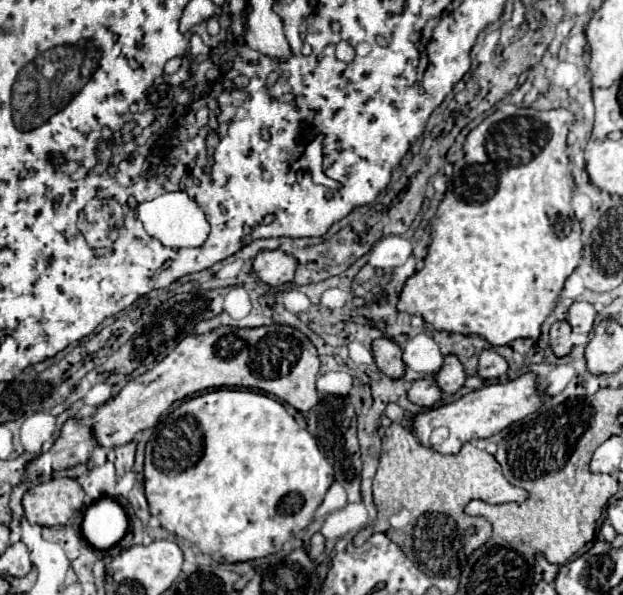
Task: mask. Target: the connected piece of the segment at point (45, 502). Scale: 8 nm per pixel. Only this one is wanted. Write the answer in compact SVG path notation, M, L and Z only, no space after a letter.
M52 479L34 485L24 495L24 517L30 525L52 527L66 525L70 517L82 509L84 491L76 479Z

